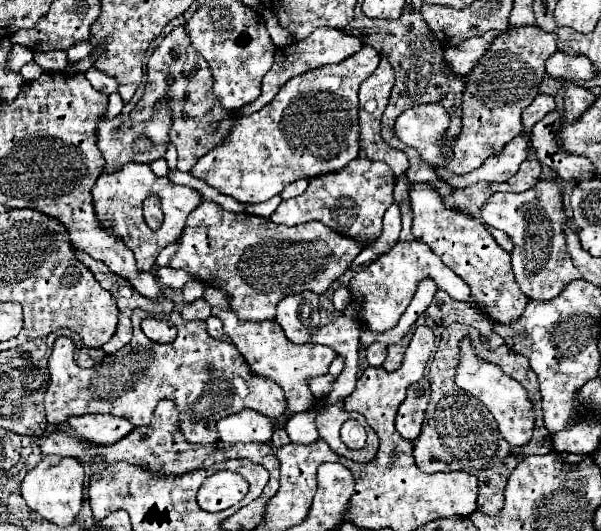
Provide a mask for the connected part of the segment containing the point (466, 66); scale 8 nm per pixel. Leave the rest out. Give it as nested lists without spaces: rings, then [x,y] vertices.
[[[486,32],[484,36],[474,36],[454,48],[446,48],[446,64],[448,68],[458,74],[458,76],[466,76],[472,72],[474,64],[478,64],[478,60],[486,54],[486,48],[490,44],[490,40],[494,40],[494,36],[498,36],[500,32]]]

